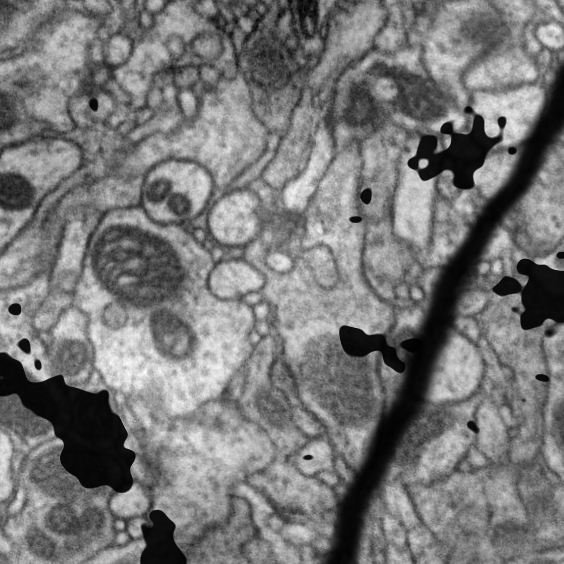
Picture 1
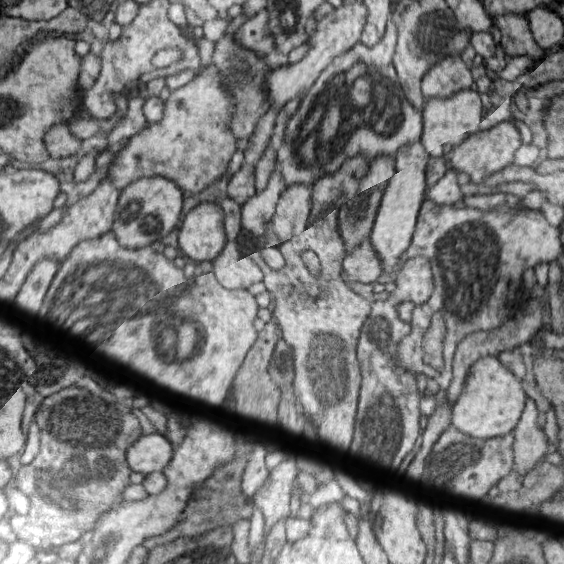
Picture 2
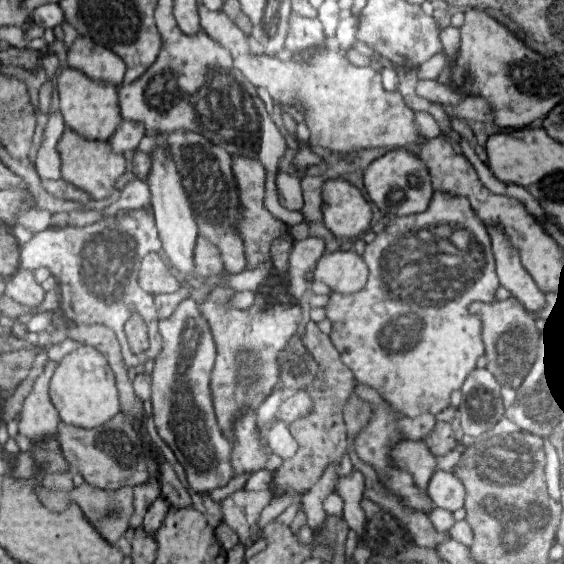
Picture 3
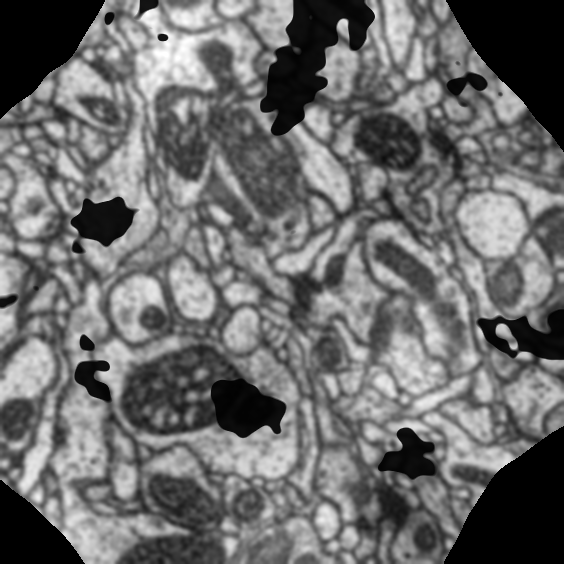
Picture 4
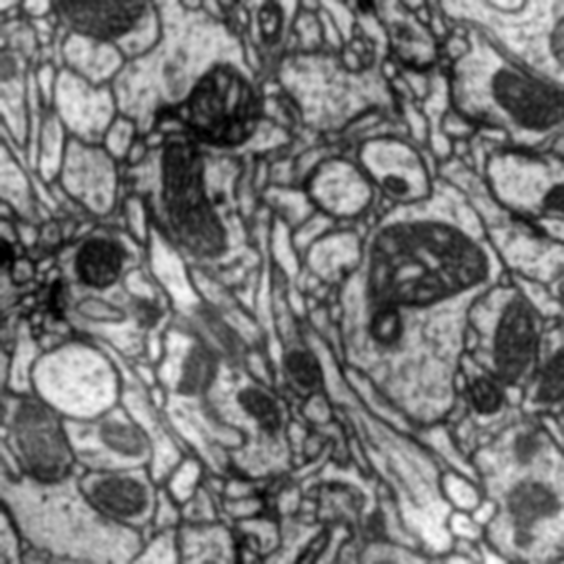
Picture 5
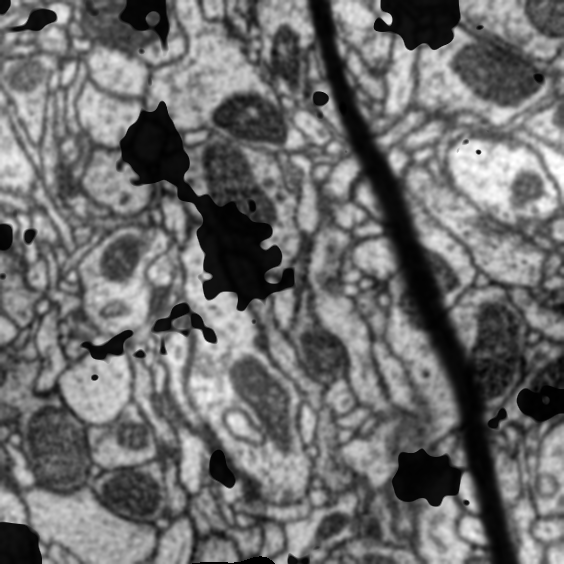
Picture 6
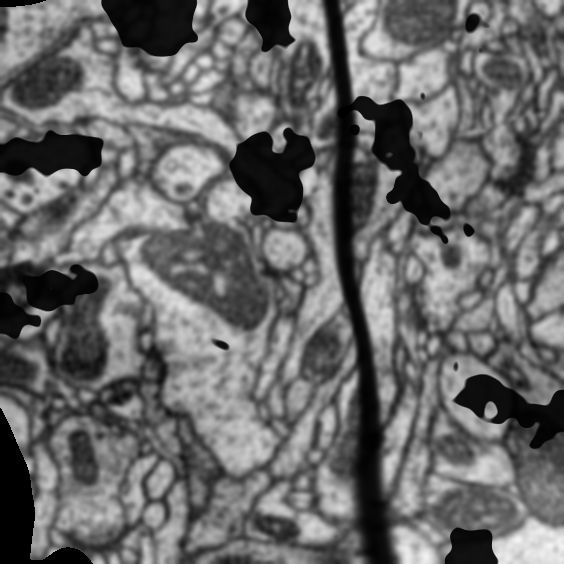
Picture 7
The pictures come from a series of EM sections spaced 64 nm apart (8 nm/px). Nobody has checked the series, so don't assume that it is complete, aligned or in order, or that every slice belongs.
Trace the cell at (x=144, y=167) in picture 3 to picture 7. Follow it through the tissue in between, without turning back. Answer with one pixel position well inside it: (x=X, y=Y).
(x=367, y=141)

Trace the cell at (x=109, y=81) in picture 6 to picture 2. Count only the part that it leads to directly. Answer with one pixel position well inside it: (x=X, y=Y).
(x=452, y=74)

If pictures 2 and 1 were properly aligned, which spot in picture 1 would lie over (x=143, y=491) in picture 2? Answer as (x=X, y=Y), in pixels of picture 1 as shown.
(x=127, y=536)

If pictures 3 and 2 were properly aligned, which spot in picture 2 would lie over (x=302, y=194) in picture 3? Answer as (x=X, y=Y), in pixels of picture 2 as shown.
(x=241, y=219)

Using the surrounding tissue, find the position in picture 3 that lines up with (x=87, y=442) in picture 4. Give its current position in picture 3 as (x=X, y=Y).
(x=530, y=250)

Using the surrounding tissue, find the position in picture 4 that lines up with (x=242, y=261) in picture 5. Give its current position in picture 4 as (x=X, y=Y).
(x=277, y=248)

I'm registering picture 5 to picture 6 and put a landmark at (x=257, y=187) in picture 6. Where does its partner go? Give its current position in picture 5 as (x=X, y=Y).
(x=208, y=204)

